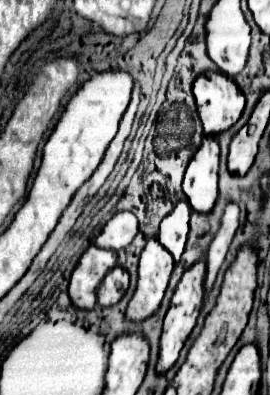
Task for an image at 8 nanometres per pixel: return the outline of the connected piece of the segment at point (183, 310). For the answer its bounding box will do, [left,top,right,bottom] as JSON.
[156,261,204,375]

